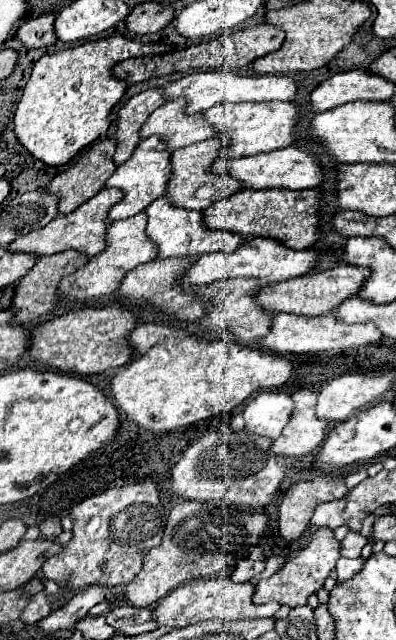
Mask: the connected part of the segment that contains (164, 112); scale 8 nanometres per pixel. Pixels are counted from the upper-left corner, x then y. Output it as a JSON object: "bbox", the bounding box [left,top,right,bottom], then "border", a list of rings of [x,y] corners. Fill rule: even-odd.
{"bbox":[142,98,216,150],"border":[[[176,98],[160,106],[142,126],[142,138],[160,136],[170,150],[212,138],[216,134],[212,124],[206,122],[202,114],[186,114],[184,106],[184,98]]]}

